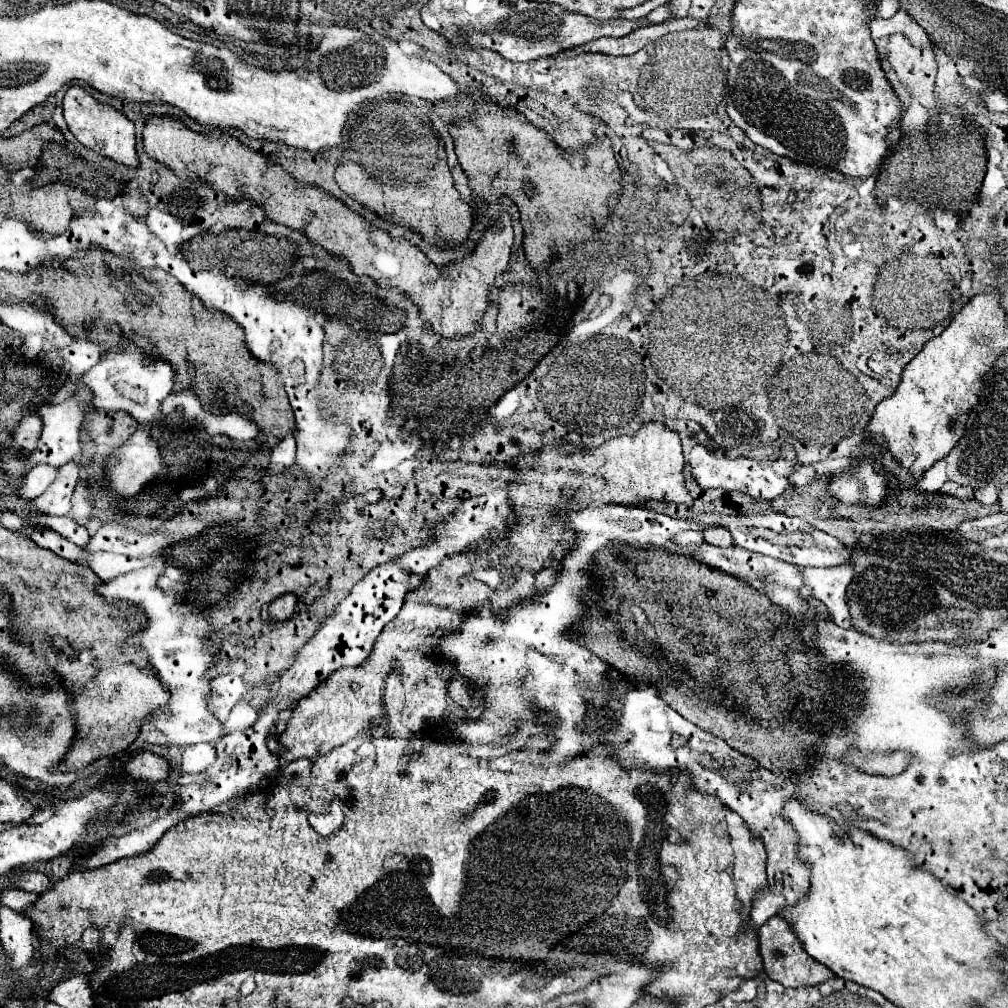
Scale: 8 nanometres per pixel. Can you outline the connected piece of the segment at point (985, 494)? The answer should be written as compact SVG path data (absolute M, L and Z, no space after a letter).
M986 482L975 491L974 500L982 506L992 506L998 500L998 491L992 482Z

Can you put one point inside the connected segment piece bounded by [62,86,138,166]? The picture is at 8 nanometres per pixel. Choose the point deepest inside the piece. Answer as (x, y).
(108, 132)

